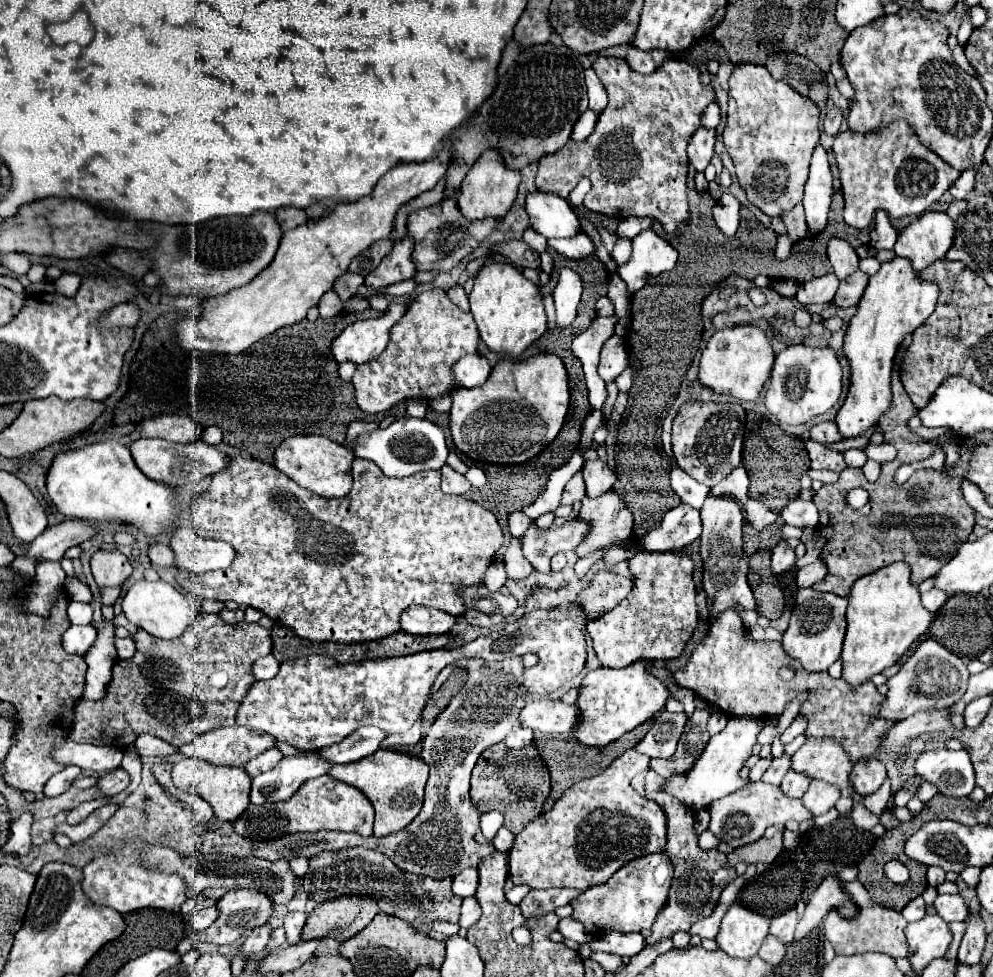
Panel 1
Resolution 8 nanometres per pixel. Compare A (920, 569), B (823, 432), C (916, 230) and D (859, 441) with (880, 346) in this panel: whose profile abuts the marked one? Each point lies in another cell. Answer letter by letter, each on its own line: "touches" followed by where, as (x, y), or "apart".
A: touches (891, 397)
B: touches (838, 429)
C: touches (910, 263)
D: touches (860, 433)

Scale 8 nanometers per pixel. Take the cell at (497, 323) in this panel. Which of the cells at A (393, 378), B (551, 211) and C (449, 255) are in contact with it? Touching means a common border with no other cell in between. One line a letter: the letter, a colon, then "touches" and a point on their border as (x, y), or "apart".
A: touches (475, 323)
B: apart
C: apart

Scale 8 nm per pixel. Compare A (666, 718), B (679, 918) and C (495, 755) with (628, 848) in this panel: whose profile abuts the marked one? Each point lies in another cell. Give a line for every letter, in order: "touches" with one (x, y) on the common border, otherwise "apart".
A: touches (641, 753)
B: touches (663, 814)
C: touches (528, 823)

